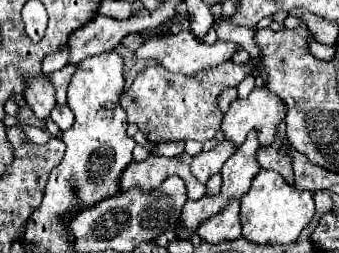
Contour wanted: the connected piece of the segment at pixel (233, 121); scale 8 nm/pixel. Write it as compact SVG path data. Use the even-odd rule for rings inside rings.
M255 87L247 99L237 99L223 115L221 129L225 139L241 145L251 129L259 131L261 147L273 143L275 131L285 121L287 105L281 97L271 93L267 87Z

